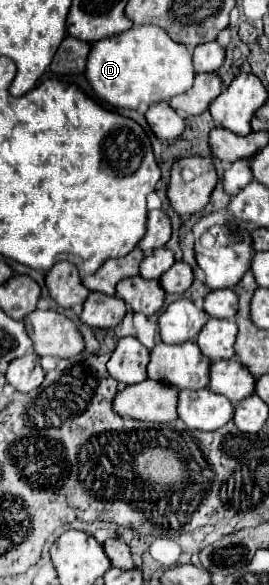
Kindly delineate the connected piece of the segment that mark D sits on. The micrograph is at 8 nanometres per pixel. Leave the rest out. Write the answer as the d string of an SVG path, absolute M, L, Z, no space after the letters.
M133 25L131 29L105 37L97 43L93 43L89 61L87 61L87 79L95 91L95 95L105 101L111 107L117 109L141 109L141 105L153 105L157 101L167 101L175 95L185 93L195 79L195 69L193 69L193 53L187 45L175 43L165 29L157 25Z

